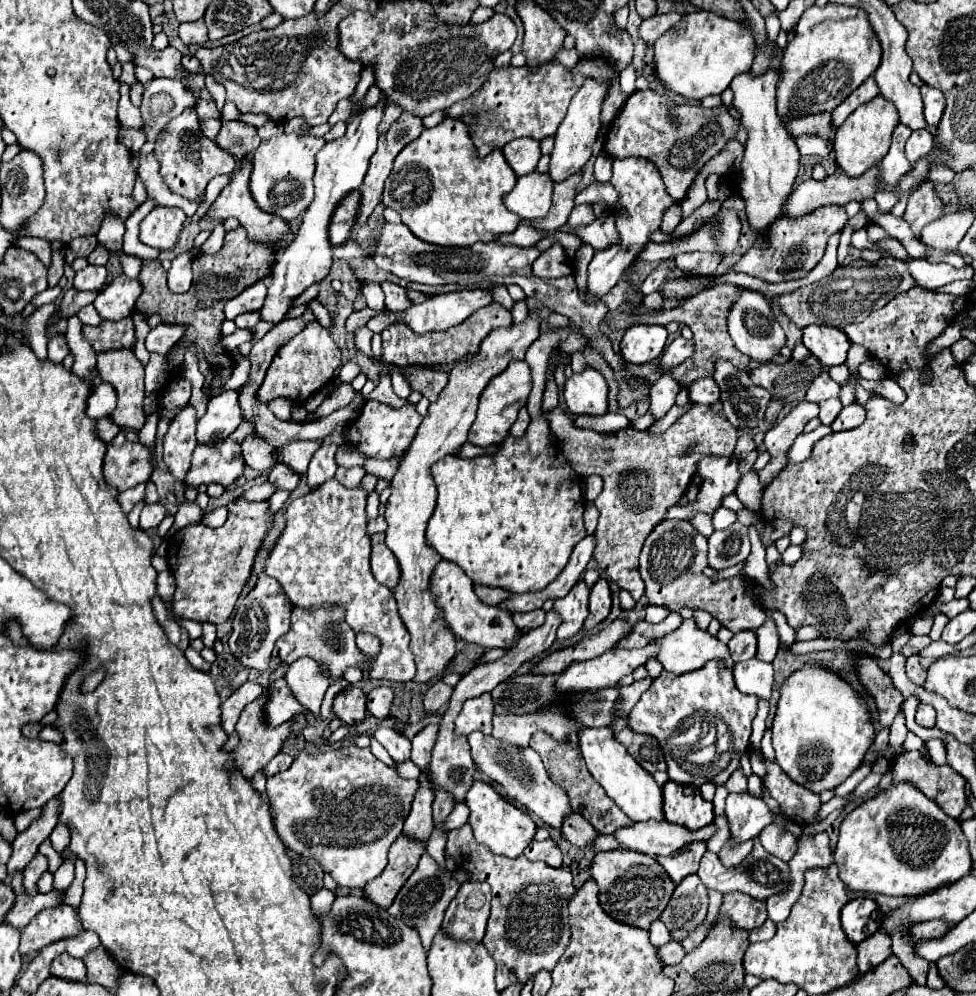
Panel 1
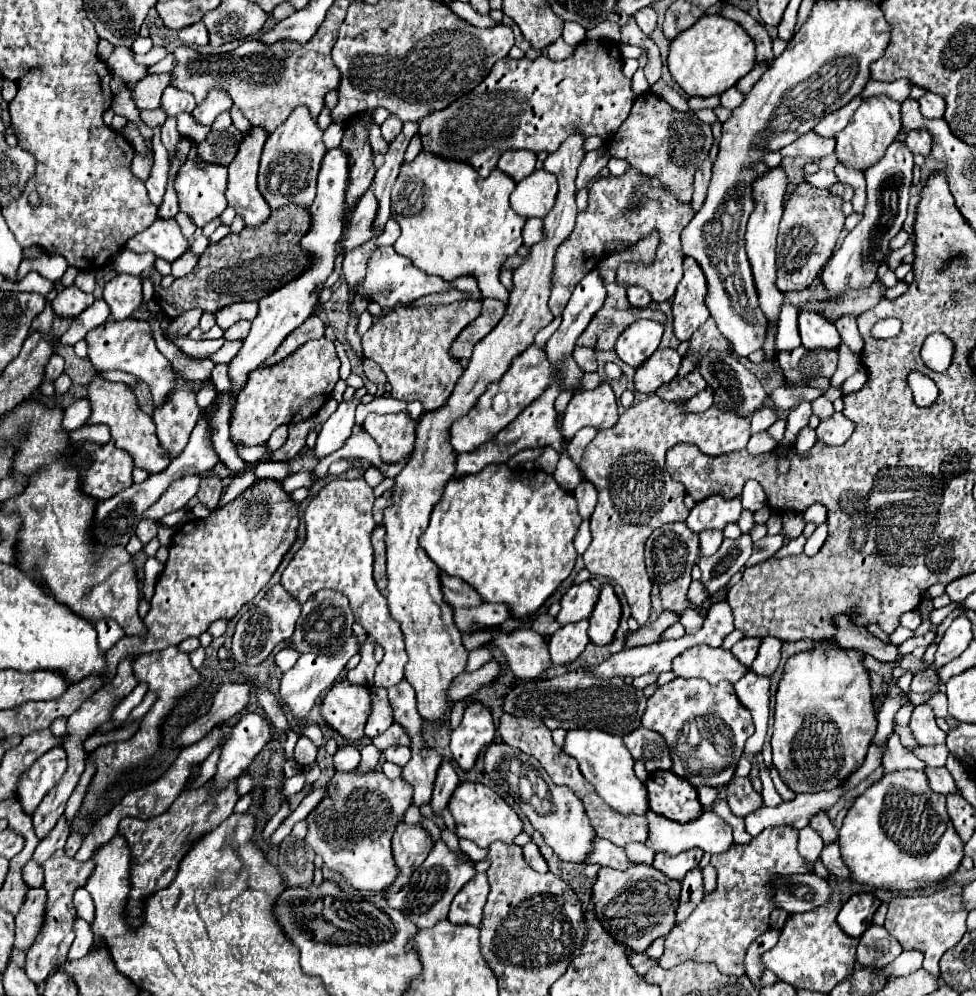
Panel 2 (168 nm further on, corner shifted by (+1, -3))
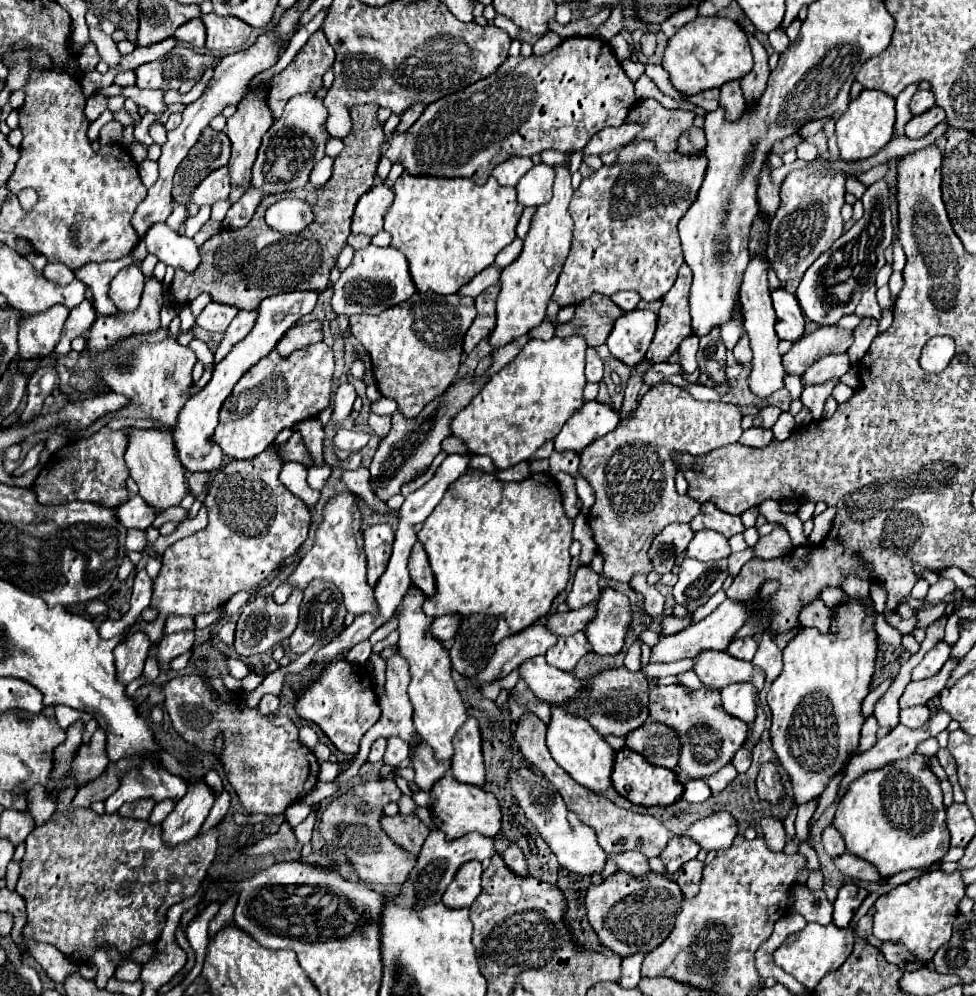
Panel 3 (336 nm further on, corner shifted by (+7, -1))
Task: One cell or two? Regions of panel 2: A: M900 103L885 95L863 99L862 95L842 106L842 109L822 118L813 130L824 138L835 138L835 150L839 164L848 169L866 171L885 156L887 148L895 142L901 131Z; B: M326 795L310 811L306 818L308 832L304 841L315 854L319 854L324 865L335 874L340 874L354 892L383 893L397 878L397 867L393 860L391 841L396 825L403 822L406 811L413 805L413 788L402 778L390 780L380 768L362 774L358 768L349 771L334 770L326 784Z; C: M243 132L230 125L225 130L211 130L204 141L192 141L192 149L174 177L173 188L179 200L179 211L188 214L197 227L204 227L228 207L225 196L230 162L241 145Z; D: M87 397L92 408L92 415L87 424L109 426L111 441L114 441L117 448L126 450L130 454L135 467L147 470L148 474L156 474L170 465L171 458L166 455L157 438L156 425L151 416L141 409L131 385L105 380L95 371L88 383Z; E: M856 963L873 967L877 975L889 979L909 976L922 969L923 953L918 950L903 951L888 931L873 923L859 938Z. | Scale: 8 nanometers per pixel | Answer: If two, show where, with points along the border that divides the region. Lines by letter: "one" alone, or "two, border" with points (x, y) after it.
A: two, border (863, 99), (849, 121), (835, 137)
B: one
C: two, border (197, 143), (197, 154), (204, 162), (227, 166)
D: one
E: two, border (902, 950), (892, 961), (884, 966), (880, 966), (876, 970)

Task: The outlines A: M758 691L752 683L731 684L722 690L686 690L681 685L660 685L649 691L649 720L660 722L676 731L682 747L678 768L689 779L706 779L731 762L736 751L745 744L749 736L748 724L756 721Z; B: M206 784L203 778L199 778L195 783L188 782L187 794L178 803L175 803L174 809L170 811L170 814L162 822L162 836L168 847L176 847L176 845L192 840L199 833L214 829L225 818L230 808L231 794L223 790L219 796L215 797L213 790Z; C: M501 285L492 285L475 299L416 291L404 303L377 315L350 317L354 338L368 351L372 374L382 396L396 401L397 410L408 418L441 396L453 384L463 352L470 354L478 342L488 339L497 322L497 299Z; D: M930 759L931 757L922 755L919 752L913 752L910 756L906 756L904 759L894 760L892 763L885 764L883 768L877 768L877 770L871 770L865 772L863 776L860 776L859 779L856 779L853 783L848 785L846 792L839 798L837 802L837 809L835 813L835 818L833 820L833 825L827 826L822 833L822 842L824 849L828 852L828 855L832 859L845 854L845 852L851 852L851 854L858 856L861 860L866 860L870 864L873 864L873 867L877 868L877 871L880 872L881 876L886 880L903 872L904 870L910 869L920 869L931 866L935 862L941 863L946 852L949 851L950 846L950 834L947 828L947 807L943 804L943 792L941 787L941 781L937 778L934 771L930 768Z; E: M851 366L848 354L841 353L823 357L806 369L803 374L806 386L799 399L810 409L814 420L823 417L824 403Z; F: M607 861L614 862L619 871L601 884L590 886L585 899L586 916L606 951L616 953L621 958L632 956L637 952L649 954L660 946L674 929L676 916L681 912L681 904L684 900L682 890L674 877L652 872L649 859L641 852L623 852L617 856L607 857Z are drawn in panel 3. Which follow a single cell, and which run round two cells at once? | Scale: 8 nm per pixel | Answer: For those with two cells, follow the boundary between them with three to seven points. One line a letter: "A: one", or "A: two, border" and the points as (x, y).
A: two, border (720, 690), (721, 707), (729, 715), (742, 719), (747, 724)
B: two, border (215, 797), (199, 830), (200, 832)
C: two, border (475, 299), (476, 314), (464, 334), (463, 351)
D: two, border (832, 825), (841, 835), (846, 851)
E: two, border (838, 379), (831, 378), (820, 383), (806, 385)
F: two, border (619, 871), (624, 871), (636, 877), (643, 876), (650, 871)

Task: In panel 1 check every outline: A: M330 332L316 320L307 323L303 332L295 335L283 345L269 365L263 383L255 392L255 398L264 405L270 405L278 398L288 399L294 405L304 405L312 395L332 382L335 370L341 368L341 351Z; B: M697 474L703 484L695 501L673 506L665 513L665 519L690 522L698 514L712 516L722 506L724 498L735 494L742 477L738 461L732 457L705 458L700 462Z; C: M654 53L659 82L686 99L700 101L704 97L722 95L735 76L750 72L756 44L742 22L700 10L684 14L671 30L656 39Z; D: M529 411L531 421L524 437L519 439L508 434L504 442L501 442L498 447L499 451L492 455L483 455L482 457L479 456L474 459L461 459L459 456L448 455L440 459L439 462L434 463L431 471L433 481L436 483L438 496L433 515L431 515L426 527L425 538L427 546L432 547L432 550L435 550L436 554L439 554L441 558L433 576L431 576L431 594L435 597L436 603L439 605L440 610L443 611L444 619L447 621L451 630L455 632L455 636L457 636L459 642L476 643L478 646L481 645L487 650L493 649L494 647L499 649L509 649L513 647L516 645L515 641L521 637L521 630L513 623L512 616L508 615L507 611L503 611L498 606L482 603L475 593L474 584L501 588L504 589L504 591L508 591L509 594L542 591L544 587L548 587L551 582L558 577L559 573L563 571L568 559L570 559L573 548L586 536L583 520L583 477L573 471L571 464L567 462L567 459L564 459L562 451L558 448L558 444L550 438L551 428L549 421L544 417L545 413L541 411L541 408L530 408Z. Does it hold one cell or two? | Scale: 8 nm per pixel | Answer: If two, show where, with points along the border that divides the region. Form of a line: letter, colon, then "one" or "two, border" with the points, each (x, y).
A: one
B: one
C: one
D: two, border (441, 559), (453, 562), (474, 583)

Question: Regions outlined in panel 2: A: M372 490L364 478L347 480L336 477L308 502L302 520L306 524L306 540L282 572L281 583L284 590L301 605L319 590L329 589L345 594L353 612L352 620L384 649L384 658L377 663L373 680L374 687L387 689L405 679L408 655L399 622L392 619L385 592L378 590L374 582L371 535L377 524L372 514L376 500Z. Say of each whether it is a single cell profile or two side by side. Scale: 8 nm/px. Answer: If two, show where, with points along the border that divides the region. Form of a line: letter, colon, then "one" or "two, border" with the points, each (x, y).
A: one

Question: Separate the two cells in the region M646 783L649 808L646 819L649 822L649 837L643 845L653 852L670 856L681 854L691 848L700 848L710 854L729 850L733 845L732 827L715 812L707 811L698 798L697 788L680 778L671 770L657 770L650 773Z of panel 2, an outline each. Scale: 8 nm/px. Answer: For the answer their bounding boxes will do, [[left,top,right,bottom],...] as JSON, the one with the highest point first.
[[646,770,705,823],[643,810,733,856]]

